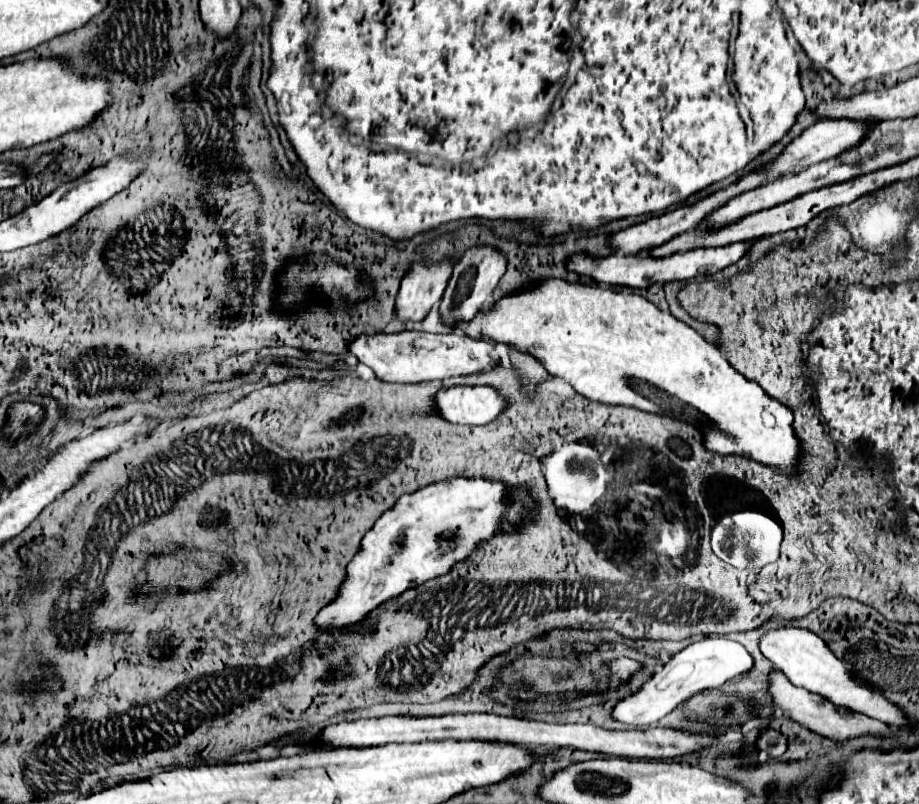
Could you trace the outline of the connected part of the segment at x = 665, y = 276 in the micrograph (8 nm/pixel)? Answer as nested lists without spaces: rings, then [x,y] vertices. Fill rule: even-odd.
[[[738,242],[738,244],[730,244],[730,246],[722,246],[722,248],[698,248],[698,250],[690,250],[690,252],[680,252],[680,254],[672,254],[668,258],[650,258],[646,254],[646,250],[642,254],[636,256],[622,256],[622,254],[614,254],[608,258],[592,258],[588,254],[574,254],[568,258],[566,262],[566,270],[570,274],[578,274],[578,276],[588,276],[598,284],[610,284],[610,286],[630,286],[630,288],[648,288],[654,282],[672,282],[672,280],[690,280],[694,276],[700,274],[716,274],[718,270],[734,264],[736,260],[740,260],[746,250],[752,246],[754,242]]]

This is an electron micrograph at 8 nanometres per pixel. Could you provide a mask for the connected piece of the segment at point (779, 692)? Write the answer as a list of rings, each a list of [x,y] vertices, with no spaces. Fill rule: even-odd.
[[[780,670],[774,672],[772,686],[770,686],[770,694],[772,694],[774,706],[776,706],[778,710],[788,712],[792,720],[796,720],[798,724],[802,724],[802,726],[806,726],[808,730],[818,732],[818,734],[822,734],[822,736],[826,736],[826,738],[832,738],[832,740],[842,742],[842,740],[848,740],[848,738],[874,736],[874,734],[880,734],[880,736],[886,736],[886,738],[892,736],[892,730],[890,730],[886,724],[882,724],[882,722],[878,722],[878,720],[872,720],[872,718],[868,718],[868,716],[856,714],[856,712],[852,712],[852,710],[848,710],[848,708],[834,706],[830,700],[826,700],[826,698],[822,698],[822,696],[818,696],[818,694],[812,694],[812,692],[808,692],[808,690],[804,690],[804,688],[792,686]]]

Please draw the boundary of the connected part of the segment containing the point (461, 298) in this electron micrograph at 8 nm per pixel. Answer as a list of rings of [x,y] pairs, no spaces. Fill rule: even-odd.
[[[472,246],[464,252],[464,256],[456,262],[454,274],[448,282],[448,288],[442,296],[440,306],[440,326],[450,332],[456,322],[472,320],[476,312],[480,312],[492,298],[494,288],[498,286],[498,280],[506,272],[506,254],[500,252],[494,246]]]

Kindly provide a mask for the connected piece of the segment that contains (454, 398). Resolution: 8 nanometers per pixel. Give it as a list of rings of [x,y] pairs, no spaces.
[[[454,386],[438,392],[436,404],[440,416],[452,424],[488,424],[502,412],[506,400],[490,386]]]

